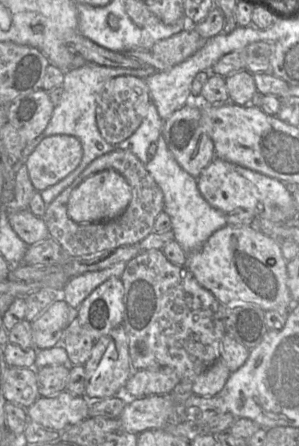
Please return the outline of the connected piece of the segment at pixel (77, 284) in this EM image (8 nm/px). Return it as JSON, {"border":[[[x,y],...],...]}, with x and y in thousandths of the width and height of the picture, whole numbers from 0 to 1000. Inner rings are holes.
{"border":[[[395,587],[344,605],[304,608],[231,626],[194,670],[258,693],[308,652],[368,623],[401,623],[425,587]]]}

